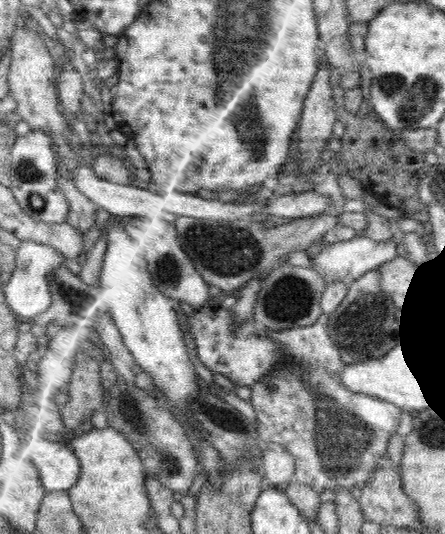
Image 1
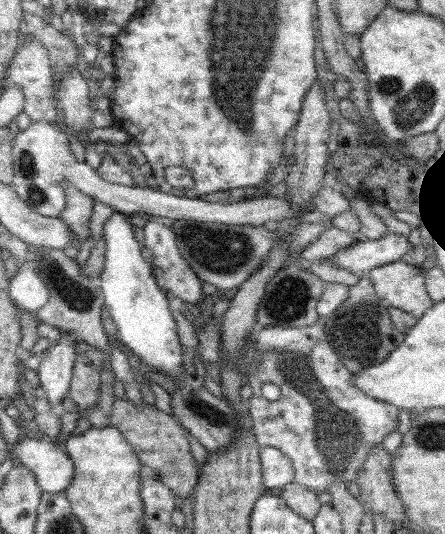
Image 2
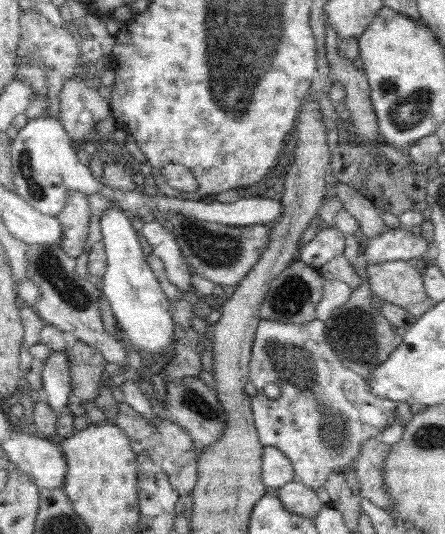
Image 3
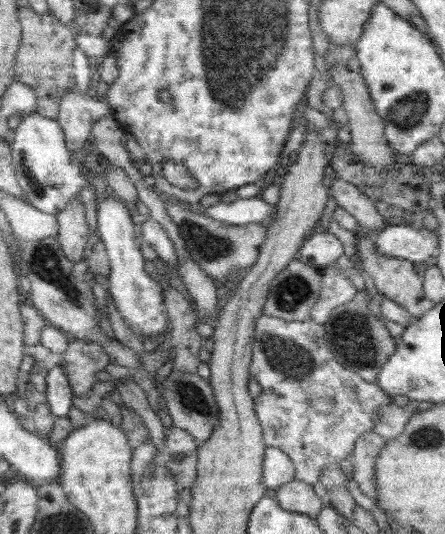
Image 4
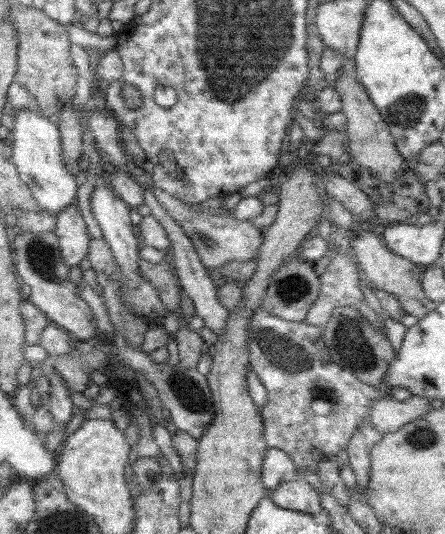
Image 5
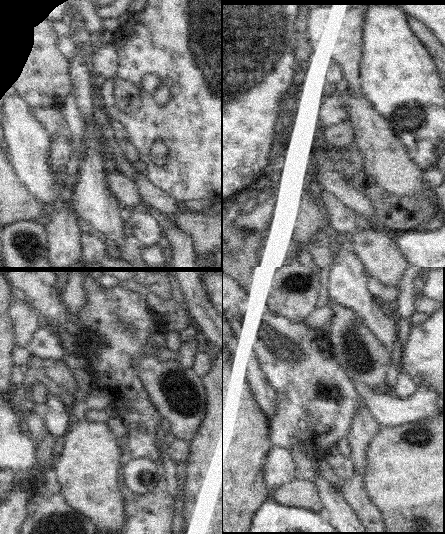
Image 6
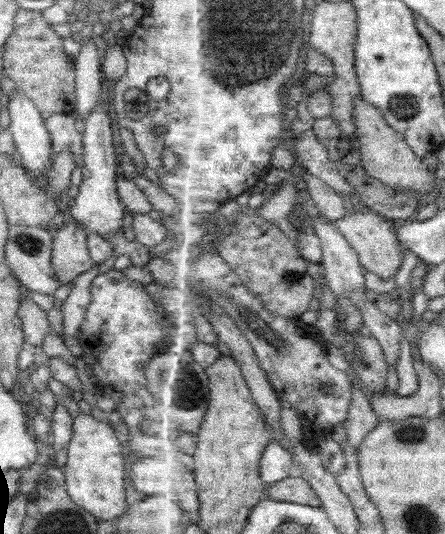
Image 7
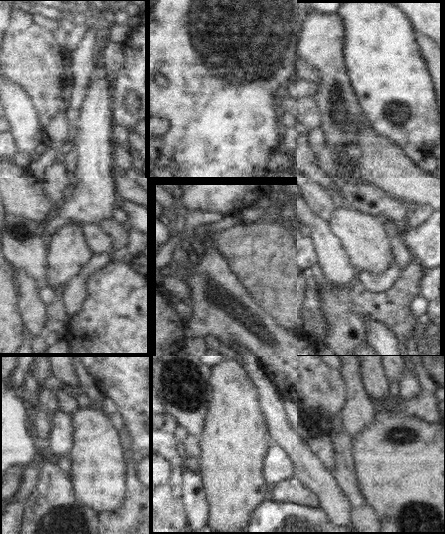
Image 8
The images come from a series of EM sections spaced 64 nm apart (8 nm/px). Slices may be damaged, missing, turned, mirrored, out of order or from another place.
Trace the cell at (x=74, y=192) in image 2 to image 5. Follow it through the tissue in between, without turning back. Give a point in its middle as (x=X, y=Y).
(x=73, y=238)

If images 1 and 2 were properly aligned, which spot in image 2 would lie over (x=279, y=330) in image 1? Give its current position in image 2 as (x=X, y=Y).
(x=277, y=333)

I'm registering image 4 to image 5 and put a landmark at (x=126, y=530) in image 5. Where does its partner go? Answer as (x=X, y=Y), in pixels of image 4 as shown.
(x=126, y=530)

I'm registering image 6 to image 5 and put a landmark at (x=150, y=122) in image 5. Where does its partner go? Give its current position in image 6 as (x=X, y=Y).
(x=144, y=120)

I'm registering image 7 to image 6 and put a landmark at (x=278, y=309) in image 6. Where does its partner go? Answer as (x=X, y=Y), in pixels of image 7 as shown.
(x=273, y=306)

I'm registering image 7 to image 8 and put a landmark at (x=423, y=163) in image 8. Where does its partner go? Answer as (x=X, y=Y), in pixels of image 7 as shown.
(x=429, y=156)

